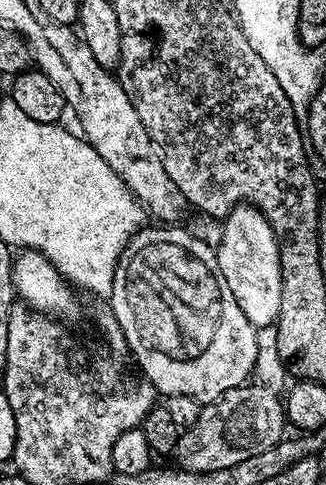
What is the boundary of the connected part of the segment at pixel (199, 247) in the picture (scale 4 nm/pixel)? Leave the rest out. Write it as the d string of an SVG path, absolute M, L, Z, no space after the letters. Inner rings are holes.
M145 227L139 233L133 235L128 246L122 251L122 255L116 260L116 270L112 280L112 296L110 298L110 311L114 319L118 319L118 327L122 327L122 335L128 344L128 353L136 356L140 364L139 372L144 380L149 381L156 389L157 394L165 398L174 395L186 395L194 400L207 403L216 401L223 393L231 389L237 389L245 384L253 376L256 360L258 359L258 332L256 326L242 315L242 307L238 307L238 299L234 299L234 291L226 287L226 279L222 279L222 267L218 267L216 250L210 244L207 245L200 237L187 233L180 227ZM136 275L162 275L166 285L180 285L170 287L178 291L176 299L186 311L192 311L196 317L204 305L210 301L230 301L224 307L224 329L216 335L214 347L208 349L194 349L184 353L184 357L170 349L156 349L154 339L148 337L148 329L142 329L144 325L138 319L132 309L132 279ZM130 305L130 309L126 309Z

